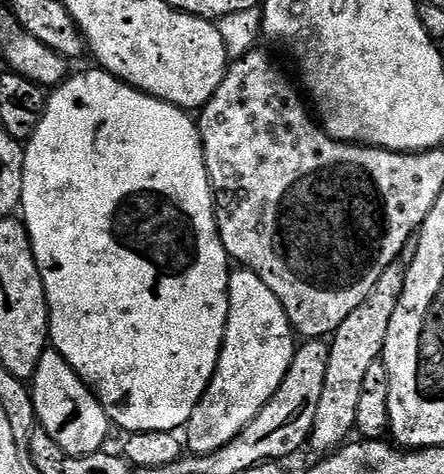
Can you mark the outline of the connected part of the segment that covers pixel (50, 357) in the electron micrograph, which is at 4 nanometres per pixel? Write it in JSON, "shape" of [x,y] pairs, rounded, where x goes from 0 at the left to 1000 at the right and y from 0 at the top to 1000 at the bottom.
{"shape":[[[122,734],[95,743],[95,759],[86,759],[86,776],[68,800],[68,821],[81,886],[88,905],[99,907],[151,958],[182,966],[196,958],[221,958],[236,947],[234,930],[243,924],[248,892],[243,873],[230,852],[207,833],[207,823],[176,791],[167,776],[158,776]]]}

